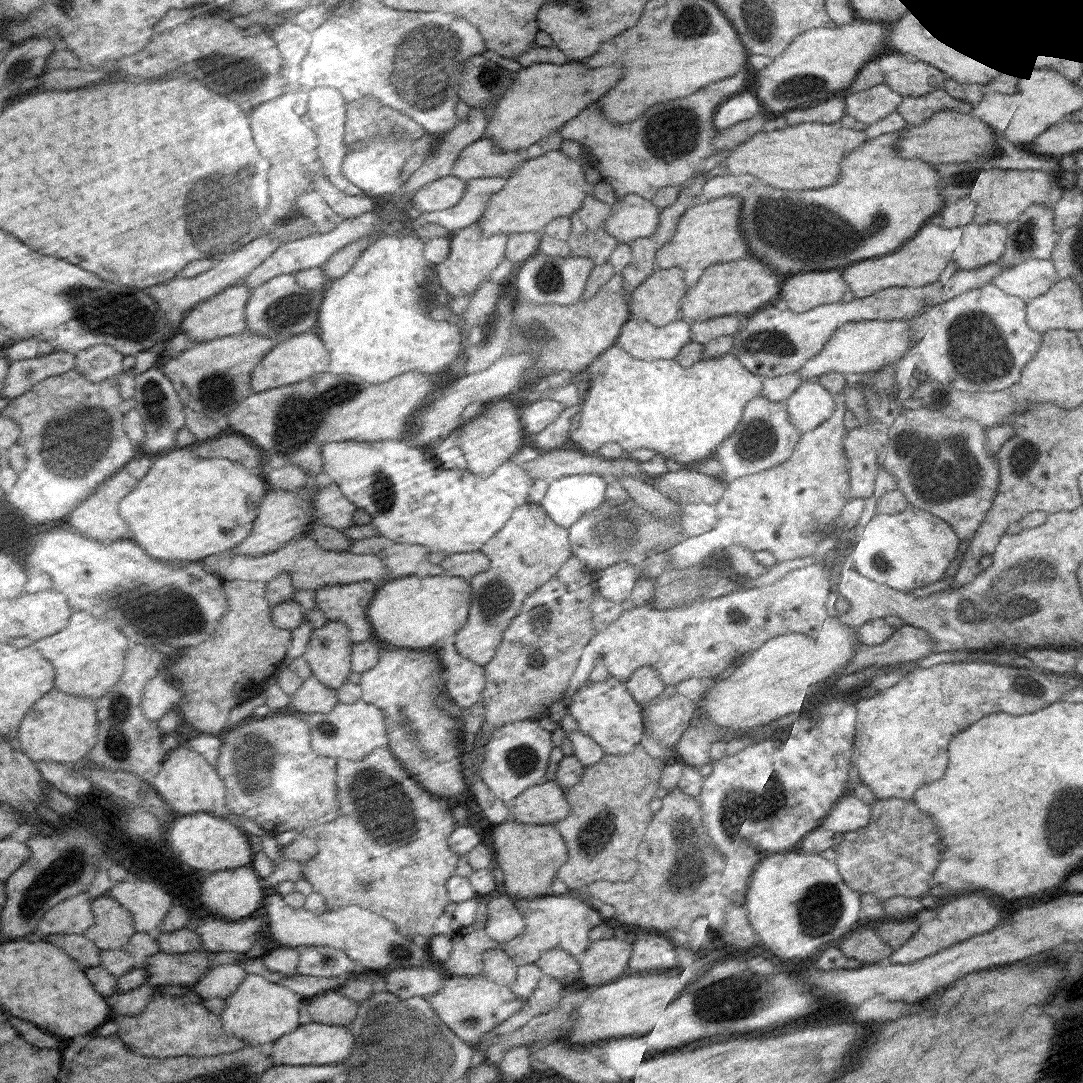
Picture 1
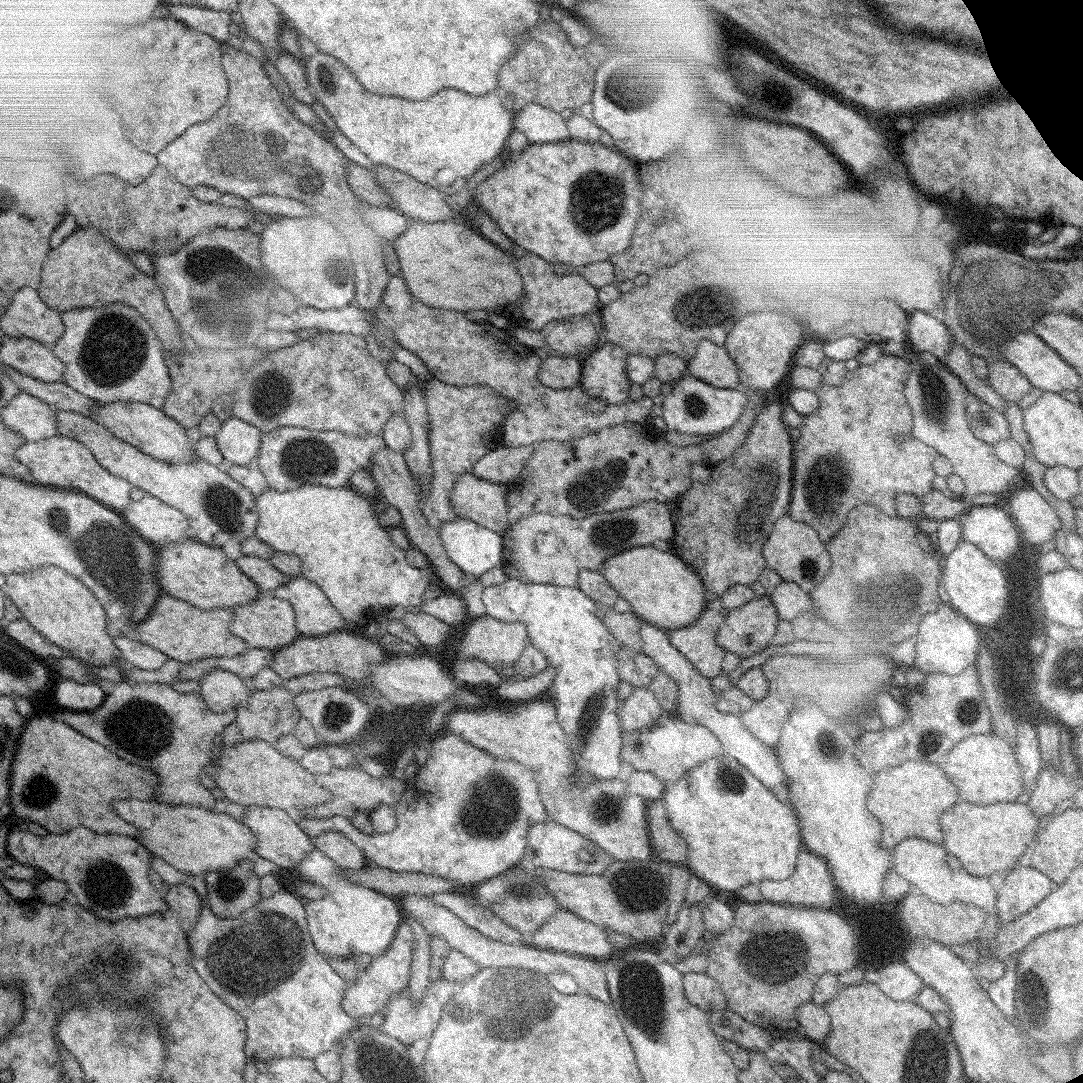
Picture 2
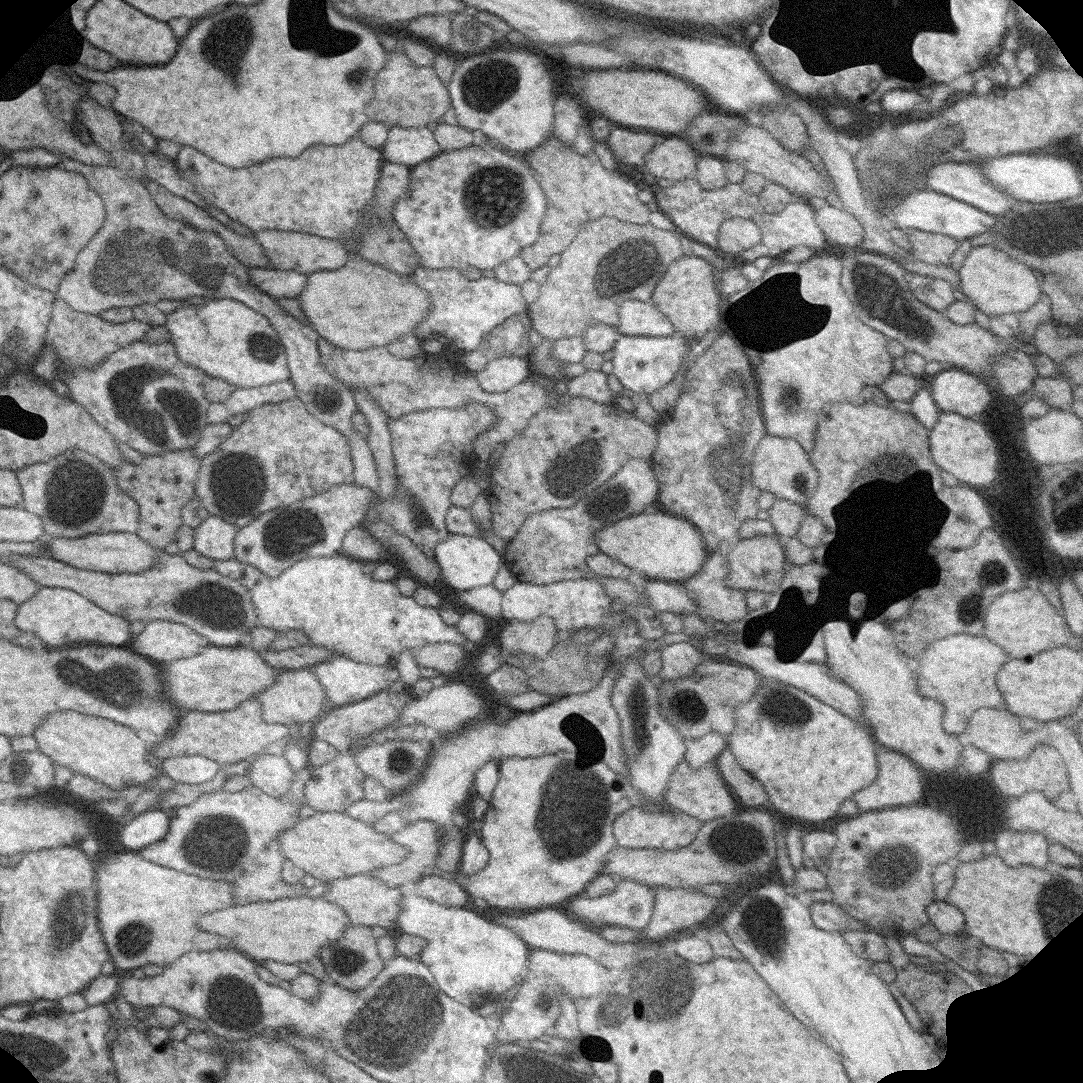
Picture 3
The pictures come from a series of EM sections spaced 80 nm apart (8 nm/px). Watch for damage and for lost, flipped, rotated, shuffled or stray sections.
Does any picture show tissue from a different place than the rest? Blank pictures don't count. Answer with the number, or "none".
none

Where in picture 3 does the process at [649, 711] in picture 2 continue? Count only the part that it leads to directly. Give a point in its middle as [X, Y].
[680, 661]

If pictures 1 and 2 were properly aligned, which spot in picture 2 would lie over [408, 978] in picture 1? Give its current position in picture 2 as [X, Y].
[939, 347]

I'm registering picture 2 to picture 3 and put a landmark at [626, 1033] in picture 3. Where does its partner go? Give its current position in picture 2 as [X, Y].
[470, 1035]

